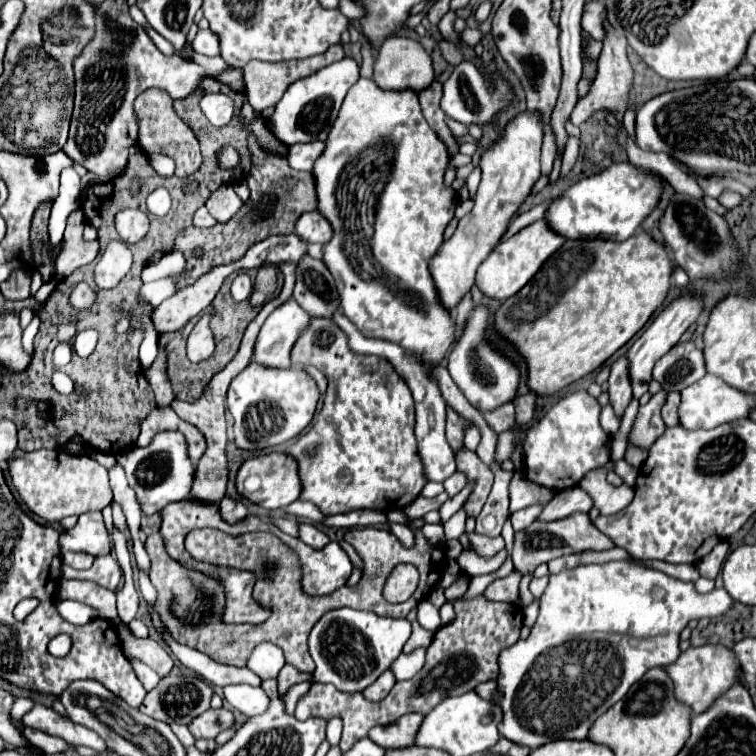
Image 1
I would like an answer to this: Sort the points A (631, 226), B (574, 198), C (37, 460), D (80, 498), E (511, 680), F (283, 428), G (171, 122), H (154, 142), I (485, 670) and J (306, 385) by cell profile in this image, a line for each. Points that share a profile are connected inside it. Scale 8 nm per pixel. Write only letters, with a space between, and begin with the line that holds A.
A B
C D
E
F J
G H
I

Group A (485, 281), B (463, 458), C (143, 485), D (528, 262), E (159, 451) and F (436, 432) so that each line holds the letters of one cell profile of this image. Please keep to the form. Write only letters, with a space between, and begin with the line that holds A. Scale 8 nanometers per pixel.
A D
B
C E
F

